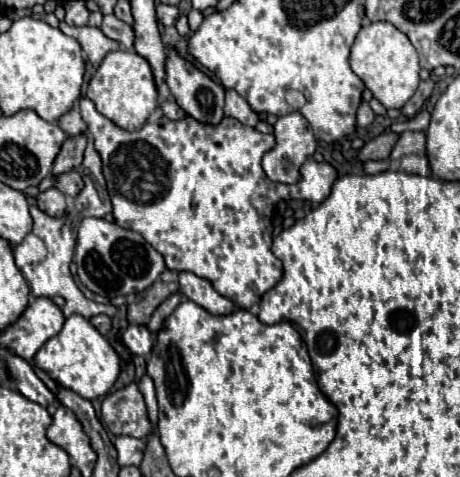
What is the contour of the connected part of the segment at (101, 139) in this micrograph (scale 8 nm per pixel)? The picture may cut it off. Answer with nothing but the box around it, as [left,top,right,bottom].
[79,97,337,309]

